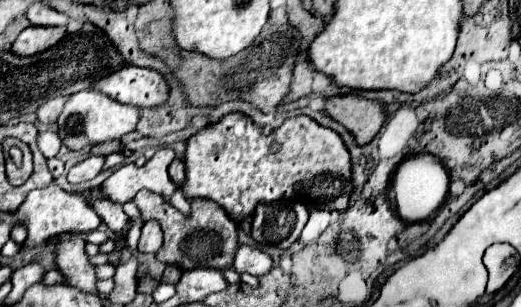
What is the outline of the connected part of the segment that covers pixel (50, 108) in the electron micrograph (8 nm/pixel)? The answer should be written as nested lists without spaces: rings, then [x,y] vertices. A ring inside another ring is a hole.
[[[53,97],[43,107],[37,109],[37,119],[41,123],[55,123],[65,107],[65,97]]]

